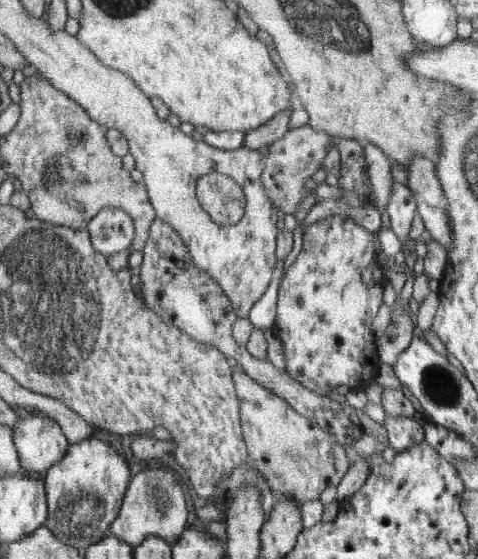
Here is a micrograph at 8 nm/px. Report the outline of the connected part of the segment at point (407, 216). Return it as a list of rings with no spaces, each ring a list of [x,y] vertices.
[[[394,179],[394,189],[390,193],[390,203],[386,211],[390,215],[391,229],[399,238],[402,251],[405,251],[406,245],[412,240],[410,229],[418,214],[416,198],[408,185],[403,185]]]

